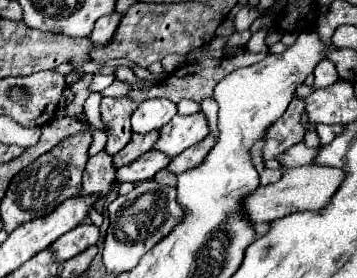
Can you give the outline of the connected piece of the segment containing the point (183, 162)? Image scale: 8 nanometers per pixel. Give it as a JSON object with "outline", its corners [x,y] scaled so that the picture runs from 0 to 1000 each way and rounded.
{"outline":[[[583,486],[583,493],[571,493],[571,507],[549,514],[538,536],[521,536],[521,543],[504,550],[499,565],[487,565],[465,608],[471,608],[476,622],[487,622],[487,629],[504,629],[510,615],[543,608],[549,594],[560,594],[560,586],[577,572],[577,558],[588,550],[594,529],[599,529],[599,493]]]}

